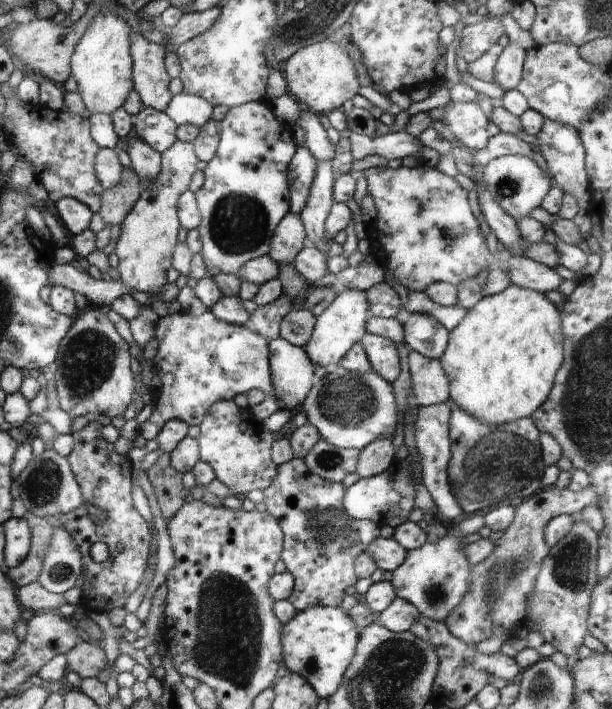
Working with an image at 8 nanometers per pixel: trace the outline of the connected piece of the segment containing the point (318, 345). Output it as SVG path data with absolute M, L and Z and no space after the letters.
M346 290L337 295L324 312L316 317L312 336L304 346L304 350L314 366L333 368L338 365L347 356L347 353L366 336L369 315L367 294L364 294L364 291Z

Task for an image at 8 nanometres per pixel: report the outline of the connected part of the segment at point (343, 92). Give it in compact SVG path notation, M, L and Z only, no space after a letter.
M321 40L297 50L282 64L282 75L286 79L287 91L304 107L320 117L334 108L343 106L358 92L358 78L353 60L332 40Z

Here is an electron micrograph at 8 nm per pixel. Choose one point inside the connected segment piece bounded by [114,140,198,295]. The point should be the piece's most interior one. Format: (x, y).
(148, 237)

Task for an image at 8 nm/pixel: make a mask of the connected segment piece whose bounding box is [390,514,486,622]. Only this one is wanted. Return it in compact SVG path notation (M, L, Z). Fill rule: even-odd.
M483 514L464 516L456 522L456 526L451 524L454 528L439 542L433 544L426 541L420 548L407 551L406 560L393 570L390 580L397 596L411 602L421 616L438 622L444 621L462 604L463 597L474 583L473 564L458 548L458 536L476 534L485 525Z

